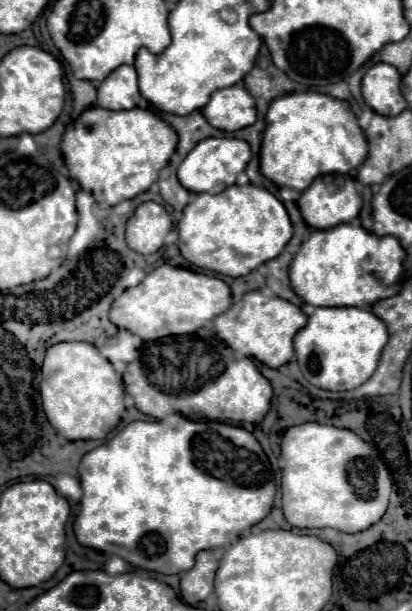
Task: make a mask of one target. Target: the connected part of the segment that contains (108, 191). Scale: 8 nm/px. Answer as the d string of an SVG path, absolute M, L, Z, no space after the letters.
M89 107L63 133L61 153L71 177L83 191L91 193L101 205L117 205L123 199L147 191L159 171L169 163L177 147L177 133L157 113L149 109L105 111L103 107Z

